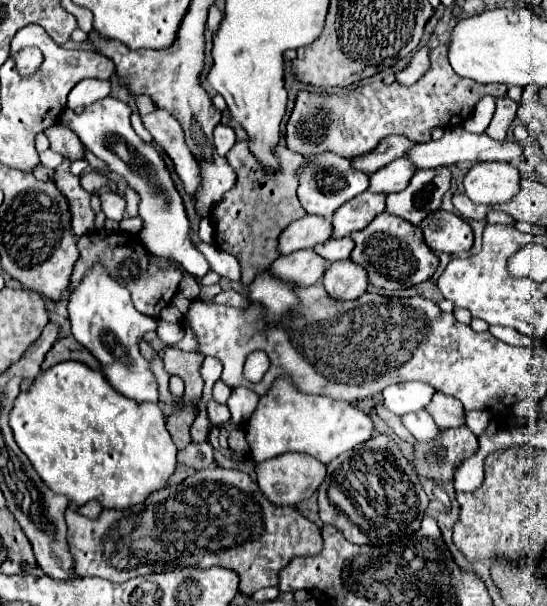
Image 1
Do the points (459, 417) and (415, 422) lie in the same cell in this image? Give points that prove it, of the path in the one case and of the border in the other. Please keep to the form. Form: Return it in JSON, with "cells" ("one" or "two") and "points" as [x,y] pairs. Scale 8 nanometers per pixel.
{"cells":"two","points":[[425,410],[428,411],[430,415],[432,415],[433,420],[436,422],[436,425],[439,425],[439,428],[441,429]]}

